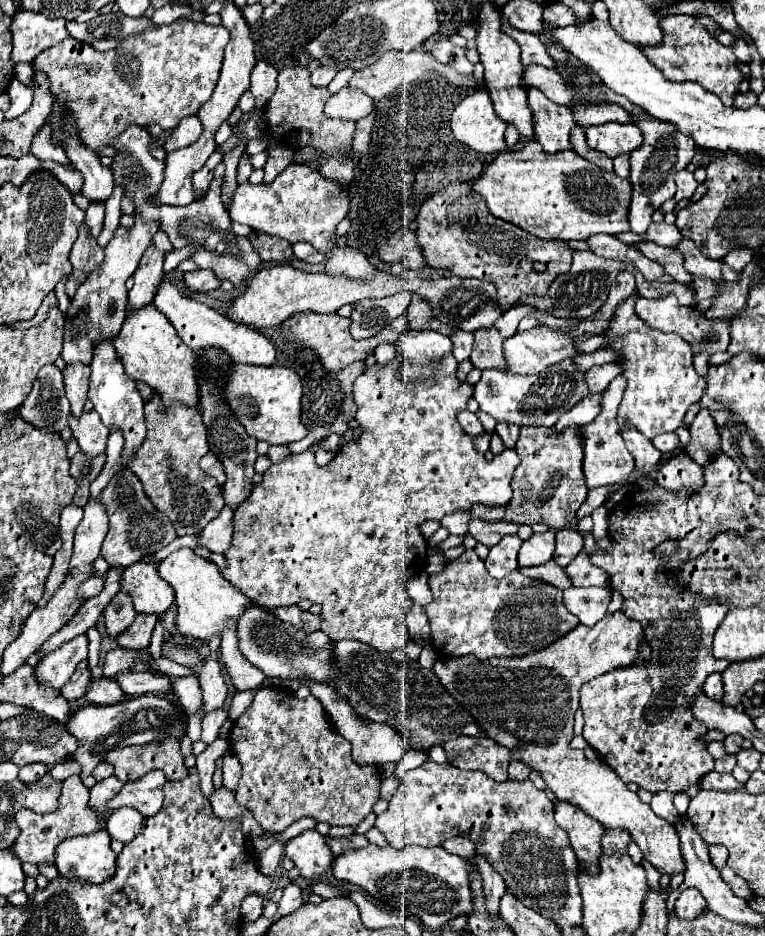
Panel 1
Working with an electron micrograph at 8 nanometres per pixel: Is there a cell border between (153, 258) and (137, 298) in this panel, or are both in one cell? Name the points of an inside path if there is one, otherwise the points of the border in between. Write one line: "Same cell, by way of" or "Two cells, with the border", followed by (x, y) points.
Same cell, by way of (138, 297)

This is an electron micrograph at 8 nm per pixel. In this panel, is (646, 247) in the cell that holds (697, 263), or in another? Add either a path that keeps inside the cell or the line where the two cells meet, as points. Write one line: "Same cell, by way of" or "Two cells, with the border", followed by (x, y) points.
Two cells, with the border (674, 247), (674, 251), (680, 252), (682, 254), (682, 263), (684, 264), (685, 270), (689, 274), (692, 274), (692, 276)

